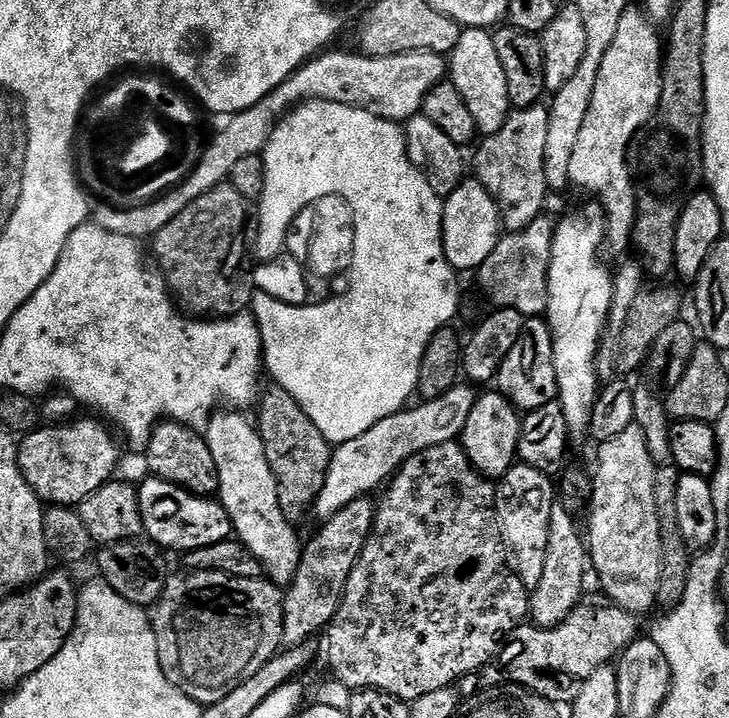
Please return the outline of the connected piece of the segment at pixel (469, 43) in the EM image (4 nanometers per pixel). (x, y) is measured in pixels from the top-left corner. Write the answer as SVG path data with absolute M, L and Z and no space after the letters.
M464 28L461 31L458 46L450 53L450 81L465 100L481 137L493 136L502 130L510 115L506 70L502 70L502 61L498 58L498 50L494 50L494 38L489 29Z

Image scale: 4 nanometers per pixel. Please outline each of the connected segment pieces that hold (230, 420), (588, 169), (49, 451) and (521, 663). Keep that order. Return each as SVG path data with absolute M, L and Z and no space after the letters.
M220 410L206 425L210 454L214 454L214 466L218 466L218 499L232 520L235 539L241 540L250 554L260 560L267 575L277 585L287 586L300 565L302 540L296 537L293 521L284 515L280 505L276 479L257 425L244 416L247 415L236 410Z
M639 7L625 9L615 31L614 42L606 50L605 57L598 69L598 78L590 98L589 110L585 122L579 131L578 142L570 159L569 181L577 184L595 198L606 217L606 244L610 249L629 247L632 239L632 227L636 221L636 185L630 171L630 149L642 129L656 114L660 105L662 86L662 38L656 34L657 25L645 15Z
M100 418L80 419L52 426L56 428L41 426L19 441L18 463L22 474L41 501L49 505L79 506L87 496L117 475L120 448L112 437L113 429Z
M585 594L557 628L528 626L513 635L510 642L503 645L508 649L508 656L504 656L508 664L504 664L504 672L500 672L500 676L512 676L512 680L528 680L528 684L536 684L537 697L561 702L568 696L564 689L568 676L575 682L581 682L592 671L615 661L641 635L639 622L635 615L615 604L611 597Z

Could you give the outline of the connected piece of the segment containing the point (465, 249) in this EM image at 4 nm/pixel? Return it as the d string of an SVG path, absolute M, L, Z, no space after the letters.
M475 178L465 179L450 193L444 200L444 217L442 218L442 242L444 243L444 257L448 259L450 267L456 269L457 273L475 273L494 254L494 246L498 246L502 235L502 217L500 208L496 204L496 199L482 186L480 181Z

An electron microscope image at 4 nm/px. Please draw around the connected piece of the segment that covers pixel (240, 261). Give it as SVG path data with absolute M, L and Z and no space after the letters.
M221 186L210 190L206 194L202 194L202 198L198 198L198 202L190 202L190 206L186 206L186 210L182 210L182 214L178 214L178 218L174 218L174 222L170 222L170 226L166 226L154 238L156 244L156 260L159 271L168 282L168 287L179 307L185 313L191 314L196 318L223 318L226 316L239 316L251 305L254 295L254 287L252 288L252 276L248 273L248 248L250 252L250 224L248 228L248 200L236 188L228 188L229 186Z

